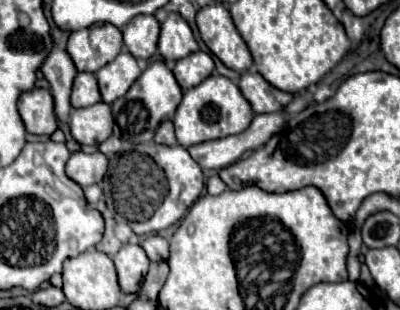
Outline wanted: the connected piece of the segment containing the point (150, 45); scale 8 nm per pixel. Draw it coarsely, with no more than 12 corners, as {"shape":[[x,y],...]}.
{"shape":[[135,16],[123,30],[123,44],[135,58],[157,50],[159,22]]}

